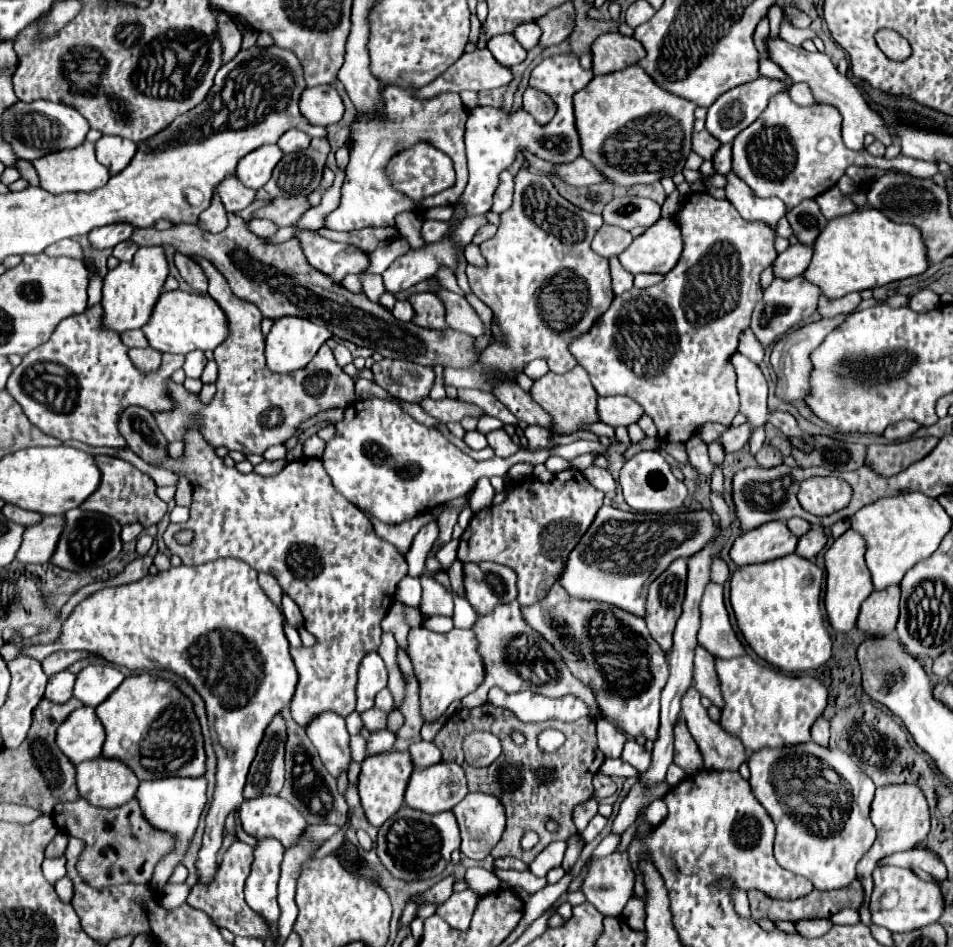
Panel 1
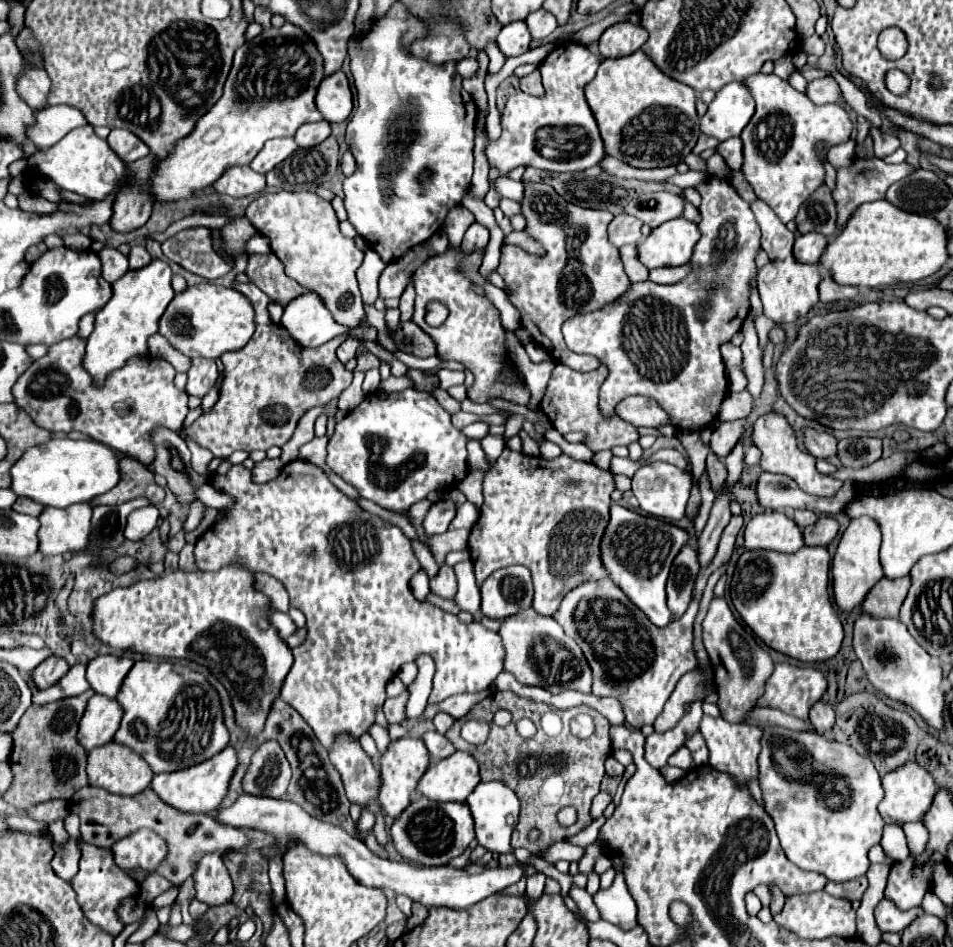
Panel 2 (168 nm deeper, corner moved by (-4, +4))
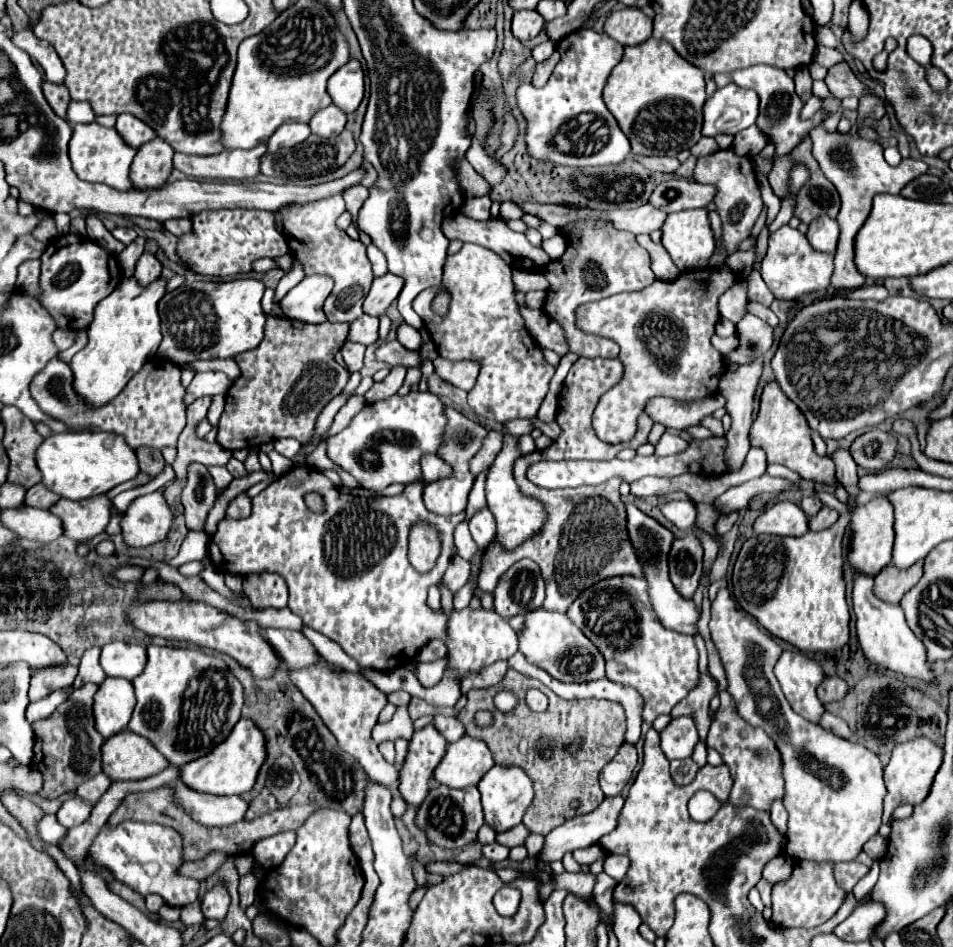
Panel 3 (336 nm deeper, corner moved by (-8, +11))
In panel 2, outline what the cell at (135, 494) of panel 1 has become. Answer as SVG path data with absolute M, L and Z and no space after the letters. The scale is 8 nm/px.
M124 457L120 459L120 483L112 491L92 499L92 505L116 505L136 497L148 497L156 505L164 499L164 489L156 485L154 473L146 465Z

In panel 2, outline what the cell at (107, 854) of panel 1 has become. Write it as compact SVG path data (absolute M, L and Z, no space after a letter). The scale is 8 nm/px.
M88 785L72 797L70 811L76 811L80 815L82 839L98 847L112 847L112 843L132 835L132 831L138 831L142 827L156 831L168 843L168 855L164 863L160 863L158 873L176 885L182 885L188 877L192 877L198 867L198 861L206 853L244 851L250 845L250 837L242 829L224 827L216 823L210 815L194 815L168 807L150 787L138 795L114 795L102 791L100 787Z

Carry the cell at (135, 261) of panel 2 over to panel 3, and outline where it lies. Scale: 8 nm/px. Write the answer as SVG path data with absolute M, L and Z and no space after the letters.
M144 252L138 262L136 262L136 272L134 272L134 278L140 282L140 284L150 284L154 278L158 278L162 272L162 264L160 260L150 254L150 252Z

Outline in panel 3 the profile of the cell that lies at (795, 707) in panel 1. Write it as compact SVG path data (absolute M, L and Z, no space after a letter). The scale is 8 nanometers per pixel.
M786 650L782 652L774 674L792 710L810 722L818 722L824 712L824 706L816 696L816 688L826 678L822 666L800 652Z

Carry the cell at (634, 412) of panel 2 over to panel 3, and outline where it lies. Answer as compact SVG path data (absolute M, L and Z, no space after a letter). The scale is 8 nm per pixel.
M722 394L708 396L700 402L678 402L672 398L656 396L656 398L648 400L648 404L644 406L644 412L648 412L648 416L652 416L654 422L658 422L666 428L684 430L688 426L702 422L702 418L706 418L708 414L712 414L718 408L724 408Z

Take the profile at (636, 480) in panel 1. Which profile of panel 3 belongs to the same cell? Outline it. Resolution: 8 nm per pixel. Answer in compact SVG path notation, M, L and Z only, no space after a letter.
M670 500L660 504L660 512L680 530L686 530L694 524L696 520L696 510L692 506L692 502L678 502L678 500Z

